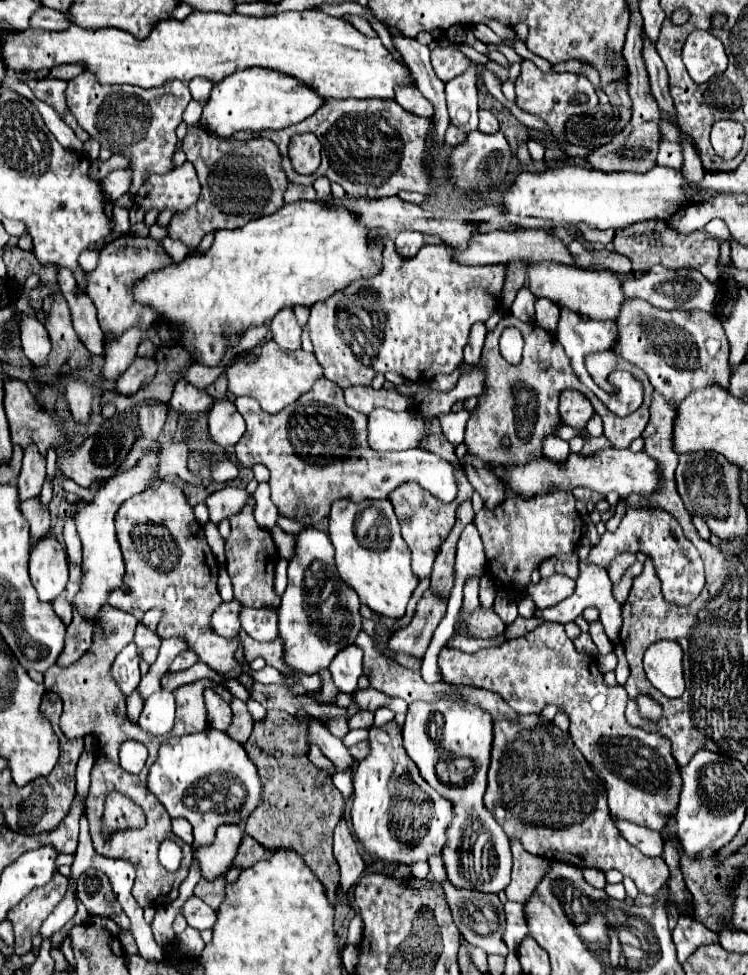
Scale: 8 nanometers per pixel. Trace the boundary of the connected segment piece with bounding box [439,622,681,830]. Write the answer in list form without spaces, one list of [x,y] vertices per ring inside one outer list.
[[[555,622],[541,624],[537,628],[537,642],[535,642],[535,632],[531,632],[517,640],[509,640],[497,648],[485,648],[485,652],[475,652],[475,654],[443,648],[439,654],[439,668],[445,682],[497,692],[519,714],[541,714],[541,710],[547,704],[555,704],[561,710],[567,710],[570,720],[568,732],[573,736],[573,742],[579,748],[579,752],[585,756],[585,760],[593,766],[595,774],[603,782],[609,798],[611,816],[629,820],[633,824],[651,830],[665,828],[669,816],[675,812],[679,804],[679,792],[681,792],[681,776],[679,776],[679,766],[671,754],[671,742],[665,736],[659,736],[655,732],[653,734],[645,732],[643,728],[637,728],[635,732],[637,738],[633,738],[635,728],[631,728],[625,720],[625,704],[627,704],[625,688],[623,686],[609,688],[603,682],[601,672],[591,672],[591,658],[575,650],[573,642],[569,642],[561,624]]]

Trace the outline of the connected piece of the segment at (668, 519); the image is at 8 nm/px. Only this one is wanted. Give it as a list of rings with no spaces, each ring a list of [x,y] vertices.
[[[627,510],[619,528],[615,532],[605,532],[605,536],[601,536],[601,542],[591,548],[589,562],[605,568],[617,554],[623,552],[643,552],[645,556],[655,560],[657,574],[661,576],[663,596],[667,602],[685,606],[695,600],[703,590],[705,576],[701,556],[693,548],[693,544],[683,536],[679,522],[663,510]]]

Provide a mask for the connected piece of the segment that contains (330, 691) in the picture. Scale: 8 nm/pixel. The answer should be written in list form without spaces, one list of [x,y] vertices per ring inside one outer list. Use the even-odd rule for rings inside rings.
[[[321,670],[321,680],[323,680],[323,686],[321,686],[321,690],[319,692],[315,692],[315,694],[309,694],[311,698],[315,698],[315,700],[325,700],[325,702],[331,702],[331,700],[335,700],[335,696],[339,694],[339,690],[335,688],[335,684],[333,684],[333,680],[331,680],[331,674],[329,674],[329,670]]]

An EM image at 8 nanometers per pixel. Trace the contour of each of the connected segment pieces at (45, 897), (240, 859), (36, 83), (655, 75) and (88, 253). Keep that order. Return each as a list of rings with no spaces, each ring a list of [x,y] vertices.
[[[59,872],[51,878],[43,888],[35,888],[29,892],[11,912],[7,912],[7,922],[13,926],[15,936],[15,954],[23,956],[31,952],[31,938],[39,932],[43,920],[53,912],[53,908],[61,902],[67,890],[67,878]]]
[[[243,836],[243,842],[241,842],[241,846],[239,846],[239,852],[237,852],[237,856],[235,856],[235,866],[239,866],[239,868],[249,868],[249,866],[253,866],[253,864],[257,864],[259,862],[259,858],[269,858],[269,856],[273,856],[275,852],[273,850],[265,850],[261,844],[257,844],[251,836]]]
[[[45,78],[45,80],[29,80],[27,82],[29,84],[29,88],[33,90],[33,94],[39,98],[39,100],[43,100],[43,102],[47,102],[49,106],[53,106],[55,110],[57,110],[57,114],[65,120],[65,124],[77,134],[77,138],[79,140],[87,140],[89,138],[89,134],[77,124],[77,120],[75,120],[75,116],[69,112],[69,108],[67,108],[67,102],[65,102],[65,88],[67,88],[67,82],[65,80],[49,80],[49,78]]]
[[[643,32],[641,36],[643,36],[643,60],[645,60],[645,66],[647,66],[649,80],[651,80],[651,92],[657,98],[659,108],[675,116],[671,96],[665,94],[667,92],[667,72],[665,72],[663,60],[659,60],[659,54],[655,52],[655,44],[647,38],[647,34]]]
[[[83,250],[77,264],[85,270],[85,272],[91,272],[95,266],[97,266],[97,256],[99,256],[99,250]]]

